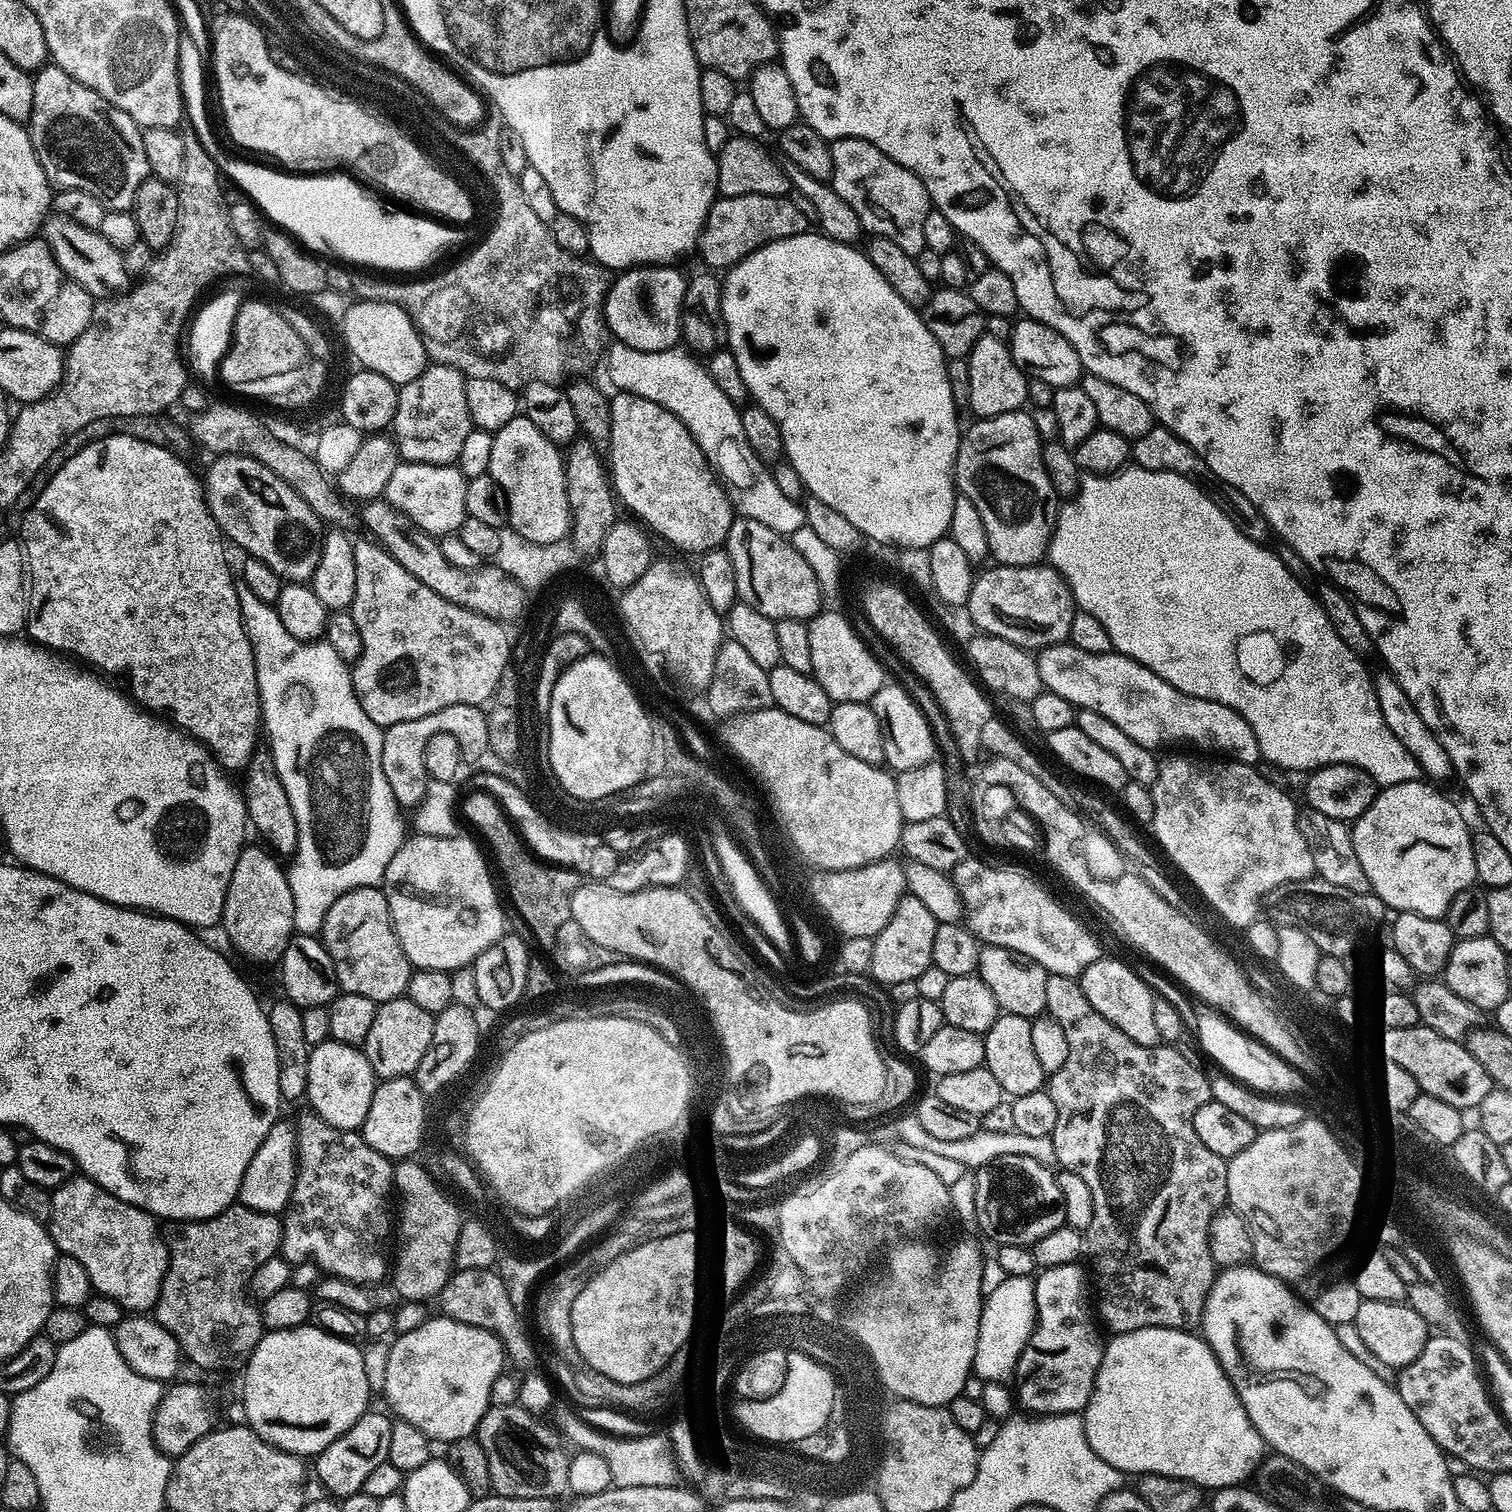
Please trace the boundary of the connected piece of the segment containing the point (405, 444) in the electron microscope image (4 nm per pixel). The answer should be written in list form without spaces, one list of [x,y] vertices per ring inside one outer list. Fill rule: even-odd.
[[[433,363],[414,382],[399,385],[396,413],[390,425],[401,461],[410,464],[455,465],[466,434],[474,429],[466,410],[466,377],[458,369]]]

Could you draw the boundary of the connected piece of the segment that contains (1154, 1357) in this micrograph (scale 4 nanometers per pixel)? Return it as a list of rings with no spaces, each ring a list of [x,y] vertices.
[[[1143,1328],[1142,1330],[1122,1332],[1111,1338],[1113,1340],[1109,1339],[1104,1345],[1104,1353],[1094,1382],[1094,1390],[1082,1413],[1086,1436],[1090,1446],[1098,1454],[1098,1458],[1110,1462],[1110,1466],[1114,1466],[1122,1474],[1153,1472],[1154,1474],[1188,1480],[1191,1484],[1200,1485],[1201,1489],[1204,1490],[1235,1488],[1243,1485],[1247,1481],[1244,1479],[1247,1476],[1249,1479],[1260,1467],[1260,1462],[1266,1455],[1266,1445],[1260,1431],[1250,1422],[1250,1414],[1246,1414],[1246,1406],[1242,1406],[1240,1395],[1237,1394],[1236,1387],[1230,1382],[1228,1373],[1224,1371],[1224,1368],[1216,1360],[1216,1355],[1208,1347],[1208,1341],[1197,1335],[1195,1331],[1182,1328]]]

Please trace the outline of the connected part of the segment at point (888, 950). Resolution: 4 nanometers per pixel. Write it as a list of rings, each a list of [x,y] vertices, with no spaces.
[[[905,894],[898,904],[898,910],[886,922],[886,926],[873,939],[873,960],[870,976],[873,976],[881,986],[894,982],[910,982],[918,979],[924,971],[932,967],[934,954],[934,930],[937,920],[918,898]]]

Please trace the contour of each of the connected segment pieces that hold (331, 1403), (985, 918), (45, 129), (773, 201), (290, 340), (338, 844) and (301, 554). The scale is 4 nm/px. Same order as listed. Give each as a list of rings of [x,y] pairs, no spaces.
[[[312,1322],[290,1330],[265,1331],[248,1363],[244,1365],[242,1375],[247,1427],[257,1432],[267,1444],[301,1458],[319,1456],[326,1446],[330,1446],[330,1442],[334,1442],[334,1438],[350,1430],[350,1426],[354,1426],[354,1422],[358,1422],[358,1418],[362,1418],[362,1414],[370,1408],[370,1389],[366,1382],[361,1345],[323,1332]]]
[[[969,858],[958,862],[951,873],[954,886],[964,903],[967,927],[972,929],[977,940],[984,944],[1002,946],[1014,950],[1042,966],[1049,974],[1079,977],[1095,960],[1101,959],[1102,944],[1096,941],[1038,881],[1016,868],[995,868],[984,860]]]
[[[49,63],[41,67],[32,76],[32,89],[34,100],[26,127],[34,154],[48,176],[48,183],[57,189],[86,190],[86,194],[94,194],[94,198],[98,198],[98,202],[102,202],[109,212],[128,212],[136,200],[138,186],[142,186],[142,182],[150,176],[140,125],[130,118],[130,114],[112,107],[94,90],[70,78],[70,74],[57,64]]]
[[[720,196],[710,206],[704,228],[700,232],[698,253],[712,268],[727,270],[762,246],[775,240],[790,238],[809,231],[806,218],[788,196]]]
[[[248,298],[237,311],[237,318],[233,324],[232,343],[221,359],[218,380],[226,387],[244,394],[254,382],[294,370],[305,363],[305,360],[306,351],[302,339],[294,332],[290,323],[286,322],[281,309],[271,308],[264,300]]]
[[[237,579],[235,586],[244,628],[256,659],[262,728],[266,736],[268,732],[272,770],[286,792],[297,824],[296,864],[287,869],[288,885],[294,906],[300,904],[300,912],[312,912],[312,908],[324,908],[324,900],[333,900],[332,888],[328,888],[328,866],[336,852],[340,852],[340,864],[344,864],[344,884],[371,888],[383,881],[390,858],[394,858],[406,839],[403,826],[396,821],[398,805],[388,782],[389,776],[382,774],[384,733],[362,710],[352,689],[349,665],[332,645],[299,640],[282,626],[282,618],[275,607],[259,601],[244,580]]]
[[[220,454],[213,460],[216,461],[209,466],[208,477],[203,477],[202,487],[208,501],[208,509],[221,533],[239,548],[241,553],[264,562],[282,581],[311,581],[321,554],[318,536],[316,540],[316,527],[321,527],[322,524],[320,517],[314,514],[314,510],[310,510],[310,506],[306,506],[304,499],[291,486],[273,476],[271,470],[253,456]]]

